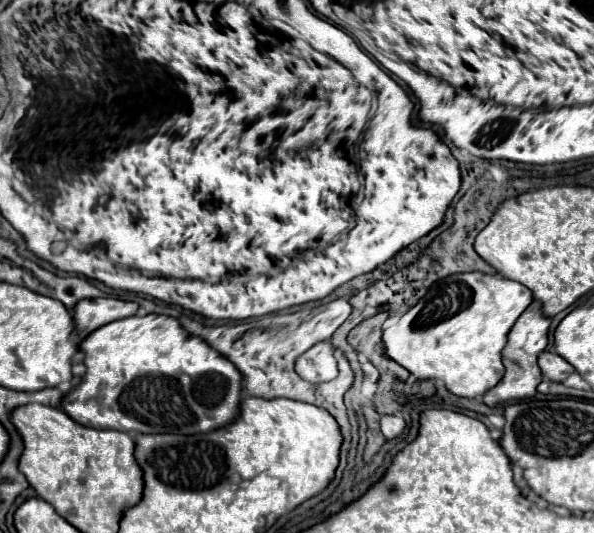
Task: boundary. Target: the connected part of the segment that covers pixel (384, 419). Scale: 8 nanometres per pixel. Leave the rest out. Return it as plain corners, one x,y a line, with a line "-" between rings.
391,414
391,416
381,416
379,422
381,422
381,432
383,432
385,438
395,438
395,436
399,436
399,434
403,432
403,428
405,428
403,418
399,418
399,416
395,416
395,414

